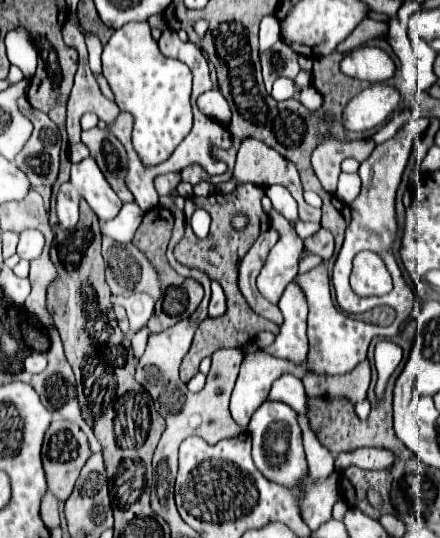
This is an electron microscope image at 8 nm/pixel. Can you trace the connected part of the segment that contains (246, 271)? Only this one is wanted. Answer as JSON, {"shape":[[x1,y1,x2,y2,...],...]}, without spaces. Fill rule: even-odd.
{"shape":[[267,229,263,231,255,245,249,249,249,253,245,255,245,259,241,261,241,269,239,269,239,289,243,291,243,297,247,299,249,307,253,307,257,313,261,313,261,317,269,319,269,321,275,321,277,325,283,323,283,315,279,311,277,305,269,303,267,299,261,297,261,293,257,291,255,287,255,279,269,255,269,251,273,249,273,245,277,243,279,239,279,233,275,229]]}

